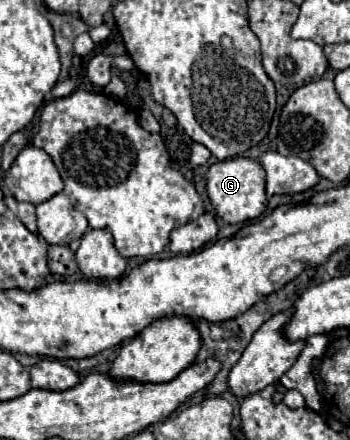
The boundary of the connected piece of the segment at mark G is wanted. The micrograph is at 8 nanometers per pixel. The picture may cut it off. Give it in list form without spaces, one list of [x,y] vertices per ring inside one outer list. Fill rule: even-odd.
[[[235,156],[233,160],[215,162],[207,172],[207,196],[215,208],[215,214],[227,224],[239,224],[261,216],[267,208],[265,194],[265,170],[257,160]]]

